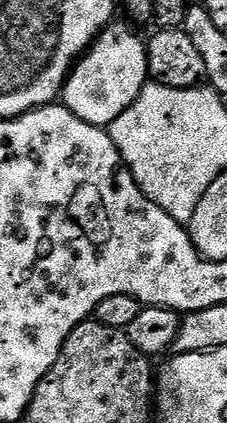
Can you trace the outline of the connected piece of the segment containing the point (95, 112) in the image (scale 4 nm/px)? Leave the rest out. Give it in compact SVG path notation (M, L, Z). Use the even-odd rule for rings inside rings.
M112 22L111 26L99 34L98 39L91 44L86 54L72 67L61 92L62 106L68 107L74 115L81 117L81 121L104 129L110 128L111 123L117 121L117 117L121 117L121 113L125 113L125 109L129 109L133 101L137 101L141 89L149 82L146 42L142 38L139 40L139 35L135 32L138 30L134 26L119 22Z

